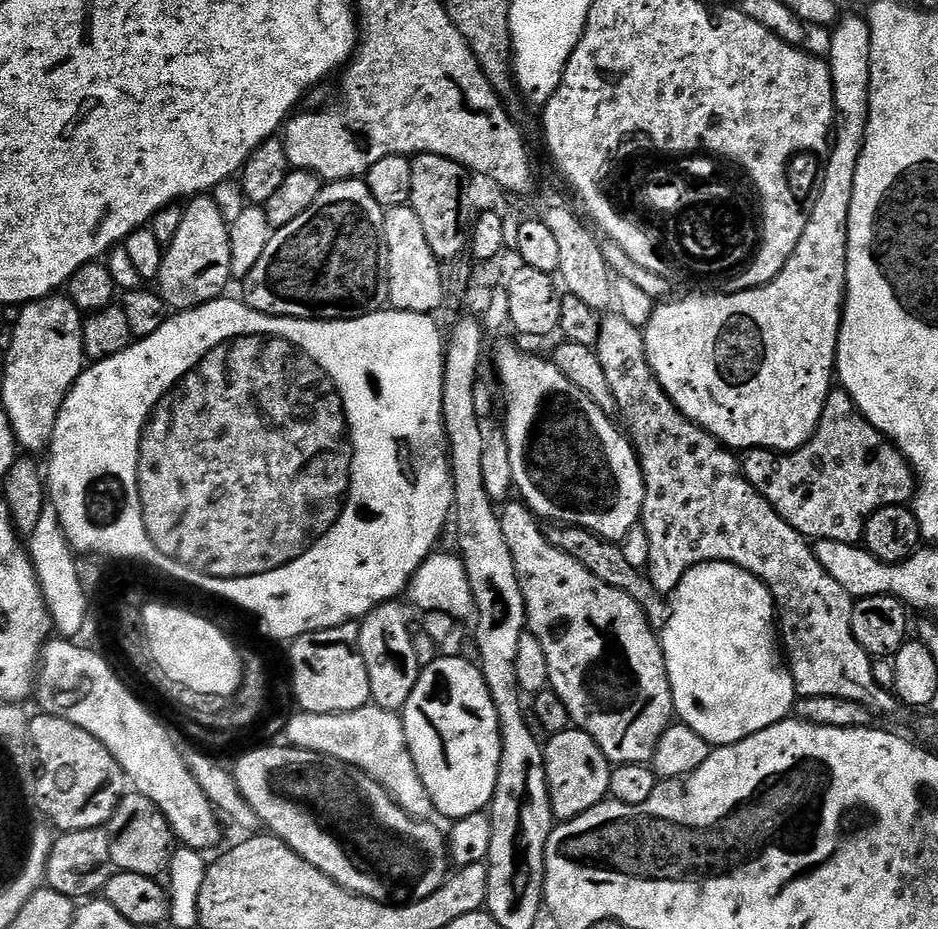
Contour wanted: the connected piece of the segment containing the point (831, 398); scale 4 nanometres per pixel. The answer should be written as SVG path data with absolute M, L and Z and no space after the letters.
M833 390L828 393L828 401L824 403L824 409L820 415L820 421L816 427L816 433L814 433L809 439L808 443L804 447L794 453L794 460L796 465L793 468L788 468L789 457L784 454L777 455L775 459L764 461L760 460L756 464L756 468L760 472L768 471L772 472L772 476L776 480L771 480L768 476L763 476L762 473L751 473L750 479L755 484L756 489L761 492L762 495L770 502L770 506L774 506L774 510L784 519L787 524L794 526L794 530L798 530L800 535L805 538L815 538L816 540L837 540L840 543L848 543L855 545L857 541L864 535L864 524L868 521L868 516L874 514L882 506L890 506L891 504L903 504L909 503L908 499L913 499L914 493L918 488L918 481L912 471L912 467L908 465L908 460L902 453L896 449L896 445L892 441L887 440L873 424L871 424L866 417L856 409L856 404L848 396L848 393L843 390Z

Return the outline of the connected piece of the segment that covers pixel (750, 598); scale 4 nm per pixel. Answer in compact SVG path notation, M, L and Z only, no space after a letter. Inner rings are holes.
M713 562L711 564L699 564L698 567L692 568L682 578L682 582L676 588L672 600L672 613L668 616L668 621L664 624L662 631L662 643L664 645L664 661L668 671L668 681L672 687L672 707L675 715L694 734L702 734L706 742L713 746L723 746L725 744L736 744L740 740L750 738L750 734L758 734L758 730L766 730L770 726L787 720L793 715L792 707L798 704L798 693L796 683L789 670L785 657L782 655L781 645L778 643L778 609L776 600L772 596L772 589L759 580L754 574L750 574L746 569L738 567L736 564L721 564Z

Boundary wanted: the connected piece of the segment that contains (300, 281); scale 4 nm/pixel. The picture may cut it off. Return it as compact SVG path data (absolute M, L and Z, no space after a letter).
M363 179L334 180L325 183L321 187L318 198L314 198L310 207L302 210L302 214L298 214L298 218L294 218L294 222L286 222L286 226L273 231L270 242L266 242L266 250L262 250L262 258L258 258L258 262L254 262L254 270L250 270L250 274L243 277L242 299L244 303L267 316L289 316L299 320L351 320L354 316L365 316L371 312L381 311L388 304L388 255L385 252L384 243L385 211Z

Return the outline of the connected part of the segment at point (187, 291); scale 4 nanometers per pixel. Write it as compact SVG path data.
M211 195L191 197L183 205L182 222L178 234L163 249L158 277L158 291L172 310L197 308L211 300L221 299L233 279L230 270L230 224L224 212L212 201Z

